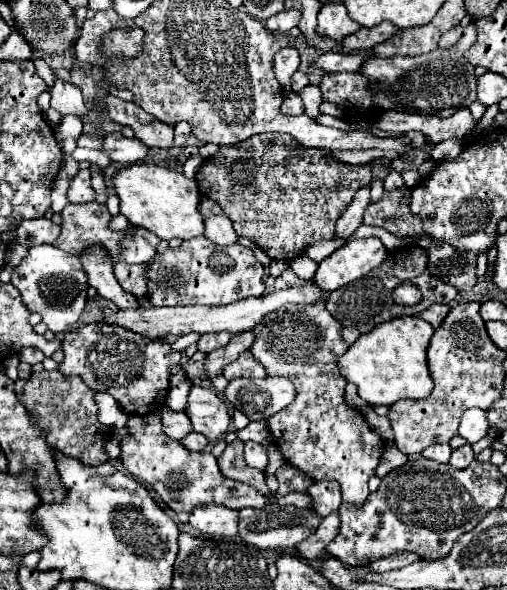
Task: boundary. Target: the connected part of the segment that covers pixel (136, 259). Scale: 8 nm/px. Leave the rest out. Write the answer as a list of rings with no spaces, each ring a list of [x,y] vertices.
[[[135,228],[119,242],[121,260],[127,264],[141,264],[141,262],[147,264],[155,256],[157,244],[159,244],[159,238],[155,234],[143,228]]]

